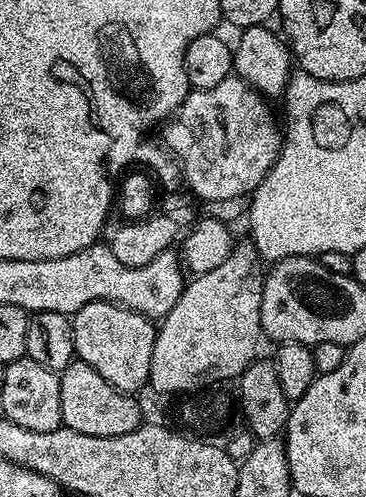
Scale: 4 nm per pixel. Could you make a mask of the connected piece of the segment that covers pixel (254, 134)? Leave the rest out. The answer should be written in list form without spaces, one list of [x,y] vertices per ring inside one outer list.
[[[237,75],[215,88],[191,90],[173,117],[163,126],[163,146],[177,161],[191,194],[206,201],[245,198],[259,187],[278,159],[282,131],[272,117],[265,96]]]

